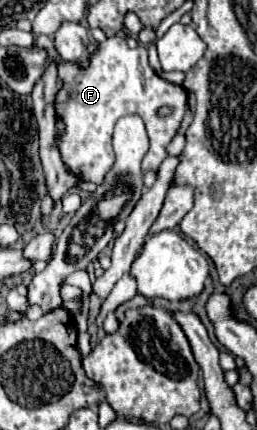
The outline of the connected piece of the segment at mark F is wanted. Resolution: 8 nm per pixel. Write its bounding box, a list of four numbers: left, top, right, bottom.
[55,36,187,184]

